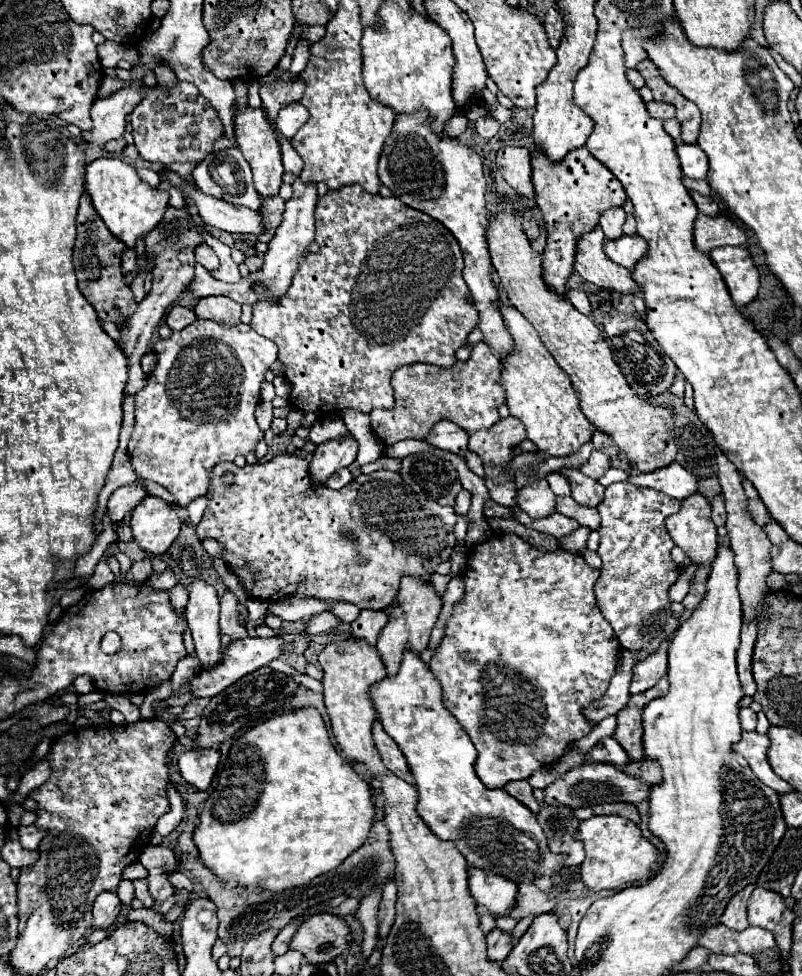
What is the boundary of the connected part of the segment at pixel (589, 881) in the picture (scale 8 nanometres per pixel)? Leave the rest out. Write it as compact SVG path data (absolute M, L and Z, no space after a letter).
M594 815L578 825L576 839L584 843L586 851L586 859L580 865L580 879L592 891L626 889L630 885L642 885L652 877L658 849L642 837L636 823L618 815Z

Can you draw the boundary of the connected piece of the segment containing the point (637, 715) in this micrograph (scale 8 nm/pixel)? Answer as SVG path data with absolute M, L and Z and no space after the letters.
M654 689L632 695L628 705L622 711L618 711L618 715L616 715L618 727L616 727L614 739L628 753L630 761L640 761L644 757L644 753L642 753L642 709L650 699L656 697L656 695L650 697L650 691L654 691Z

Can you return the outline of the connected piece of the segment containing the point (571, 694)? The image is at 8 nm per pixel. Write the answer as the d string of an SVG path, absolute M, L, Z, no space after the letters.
M494 533L486 541L472 547L468 561L466 561L466 571L464 571L464 597L454 605L454 613L446 621L444 637L442 637L440 647L434 651L430 669L442 683L444 705L458 719L462 729L470 735L470 739L478 751L474 769L476 769L476 775L480 777L480 781L488 789L500 789L510 781L528 779L540 767L558 761L570 743L574 743L576 739L582 739L584 735L588 735L592 731L592 723L582 715L582 707L590 705L592 701L600 699L606 693L606 687L616 671L618 655L620 655L620 641L616 639L610 623L606 619L602 619L602 613L598 611L598 605L596 605L594 583L596 583L598 575L600 575L600 571L586 565L582 555L574 555L564 549L538 551L536 547L532 547L524 539L520 539L516 533Z

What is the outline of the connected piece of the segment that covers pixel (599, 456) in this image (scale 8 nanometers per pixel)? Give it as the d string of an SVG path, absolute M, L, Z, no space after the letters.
M592 451L588 461L580 467L580 471L592 479L600 479L610 469L610 461L602 451Z

